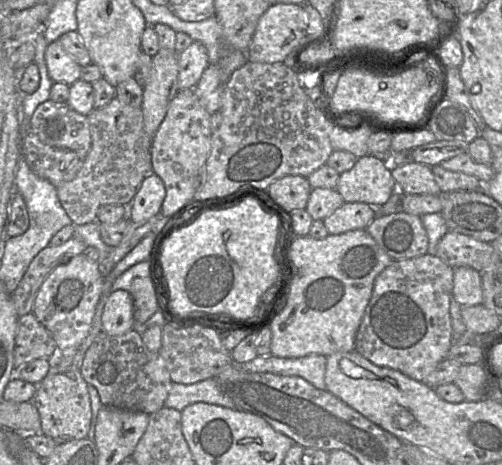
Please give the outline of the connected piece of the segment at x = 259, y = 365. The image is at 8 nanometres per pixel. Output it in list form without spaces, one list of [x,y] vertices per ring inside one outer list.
[[[311,354],[298,358],[281,358],[273,355],[257,356],[239,365],[252,373],[273,373],[283,376],[299,376],[314,387],[325,390],[325,371],[327,356]]]

